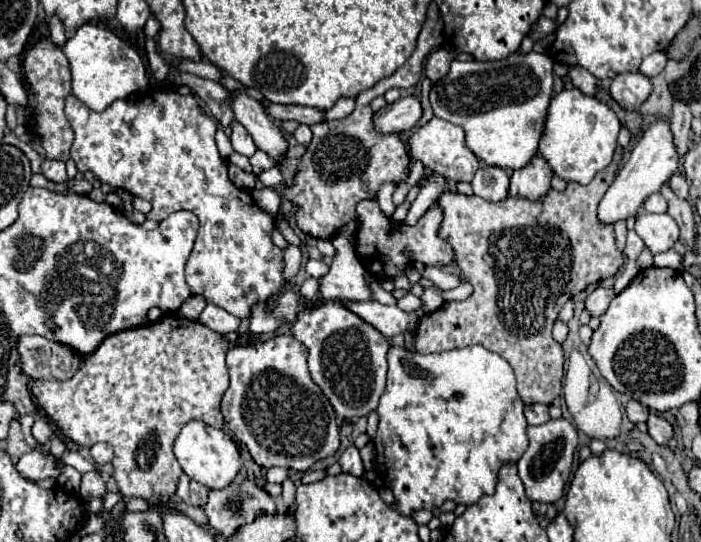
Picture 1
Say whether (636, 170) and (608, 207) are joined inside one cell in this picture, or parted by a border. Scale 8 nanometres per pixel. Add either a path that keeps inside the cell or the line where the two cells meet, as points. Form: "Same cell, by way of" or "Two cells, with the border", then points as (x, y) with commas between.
Same cell, by way of (624, 189)

